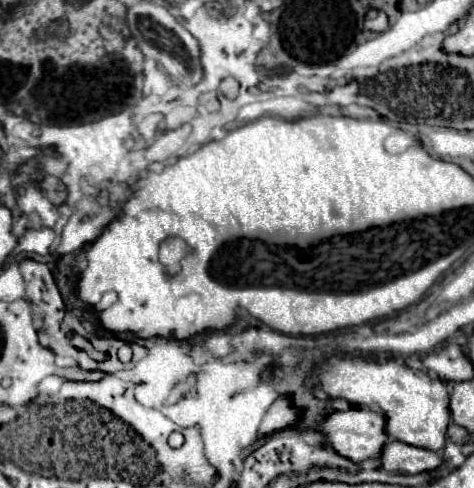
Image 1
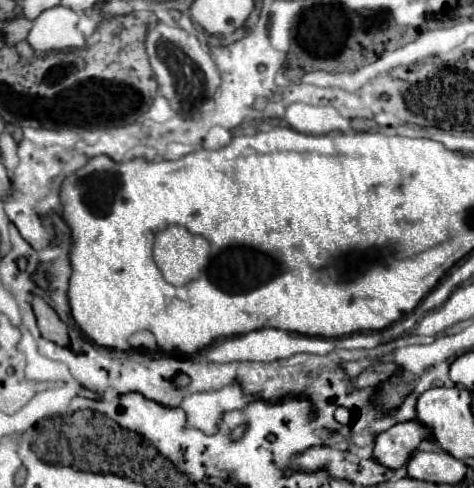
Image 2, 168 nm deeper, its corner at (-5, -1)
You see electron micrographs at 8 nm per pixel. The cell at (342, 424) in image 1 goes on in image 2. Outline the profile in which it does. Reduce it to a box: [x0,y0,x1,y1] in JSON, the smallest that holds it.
[374,420,430,470]

